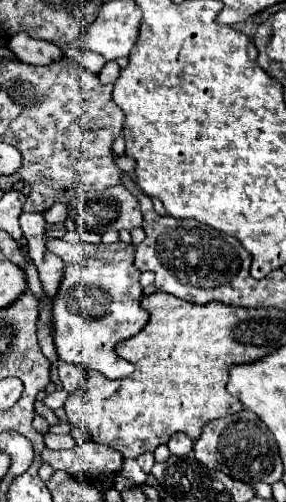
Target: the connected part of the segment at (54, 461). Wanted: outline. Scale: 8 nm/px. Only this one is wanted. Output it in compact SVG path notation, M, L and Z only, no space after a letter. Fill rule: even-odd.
M85 441L67 451L43 449L41 459L53 469L63 469L73 477L91 477L99 479L103 473L117 473L123 465L123 455L111 447Z

